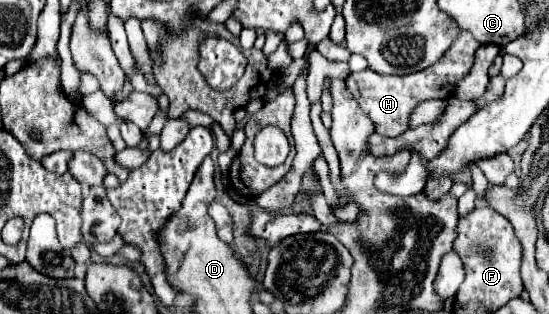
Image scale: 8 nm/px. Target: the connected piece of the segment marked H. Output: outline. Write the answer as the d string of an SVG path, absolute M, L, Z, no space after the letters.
M461 32L459 44L453 44L449 48L449 52L427 70L407 74L407 76L379 76L377 72L365 70L365 72L357 72L357 74L349 74L345 84L351 90L351 94L355 96L355 100L359 102L361 110L373 120L377 134L401 136L409 128L407 126L409 114L413 112L413 108L419 102L431 100L431 98L447 98L453 92L457 80L463 78L469 72L469 68L473 66L473 56L479 46L481 44L473 36L469 36L469 32Z

